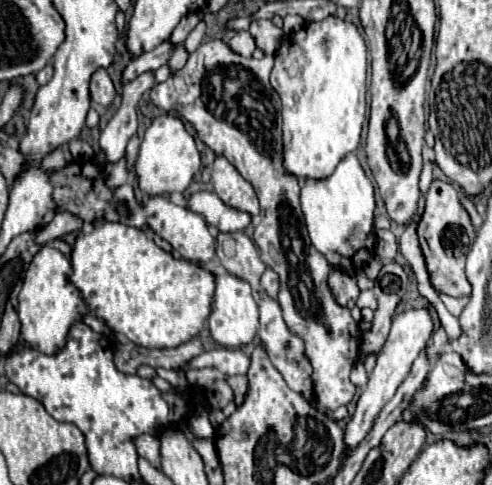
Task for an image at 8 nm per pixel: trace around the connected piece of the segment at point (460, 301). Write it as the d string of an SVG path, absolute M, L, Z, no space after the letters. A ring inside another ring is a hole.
M438 292L438 296L440 296L440 300L446 304L446 308L448 308L448 312L450 312L452 316L458 316L458 314L462 312L462 308L468 304L468 298L466 298L466 296L464 296L464 298L452 298L452 296L442 294L442 292Z

